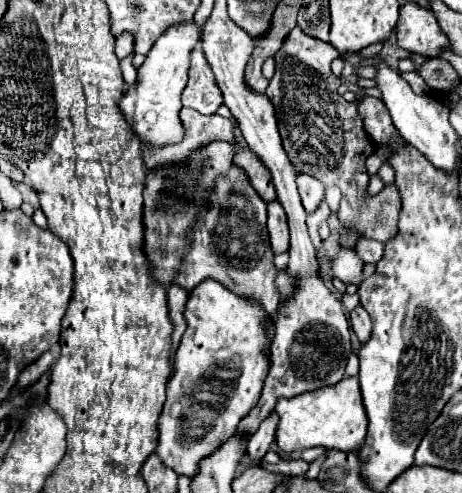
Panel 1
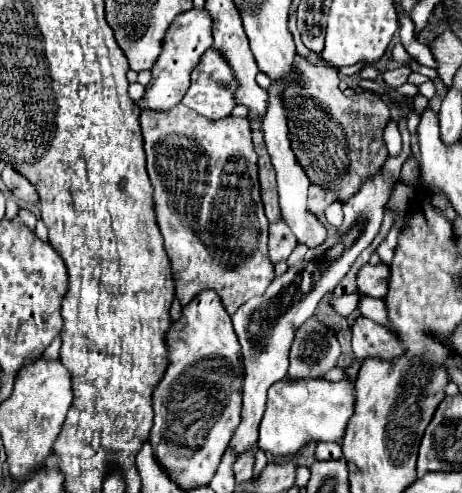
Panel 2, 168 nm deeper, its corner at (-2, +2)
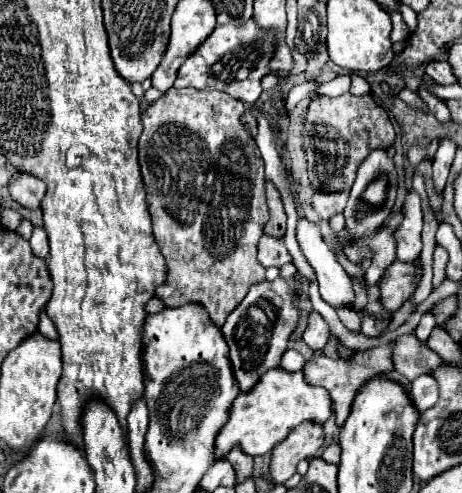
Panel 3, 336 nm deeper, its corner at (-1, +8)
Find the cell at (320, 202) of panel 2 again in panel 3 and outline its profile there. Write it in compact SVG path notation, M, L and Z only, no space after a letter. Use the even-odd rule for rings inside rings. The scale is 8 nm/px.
M315 192L313 196L313 208L315 212L329 220L331 216L339 214L345 210L347 206L347 198L349 198L349 192L337 192L337 194L327 194L327 192Z

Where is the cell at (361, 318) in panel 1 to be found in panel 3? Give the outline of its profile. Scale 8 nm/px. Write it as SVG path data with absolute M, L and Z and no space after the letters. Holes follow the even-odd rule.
M413 334L401 336L395 340L395 352L393 352L393 364L395 370L405 376L409 382L413 382L421 374L429 374L435 370L443 360L435 356L425 344L419 344L419 340Z

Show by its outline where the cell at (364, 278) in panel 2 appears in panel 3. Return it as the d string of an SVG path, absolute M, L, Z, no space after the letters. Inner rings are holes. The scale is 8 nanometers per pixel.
M395 260L381 282L381 304L389 312L397 312L403 302L411 300L415 292L415 264L405 264L401 260Z

